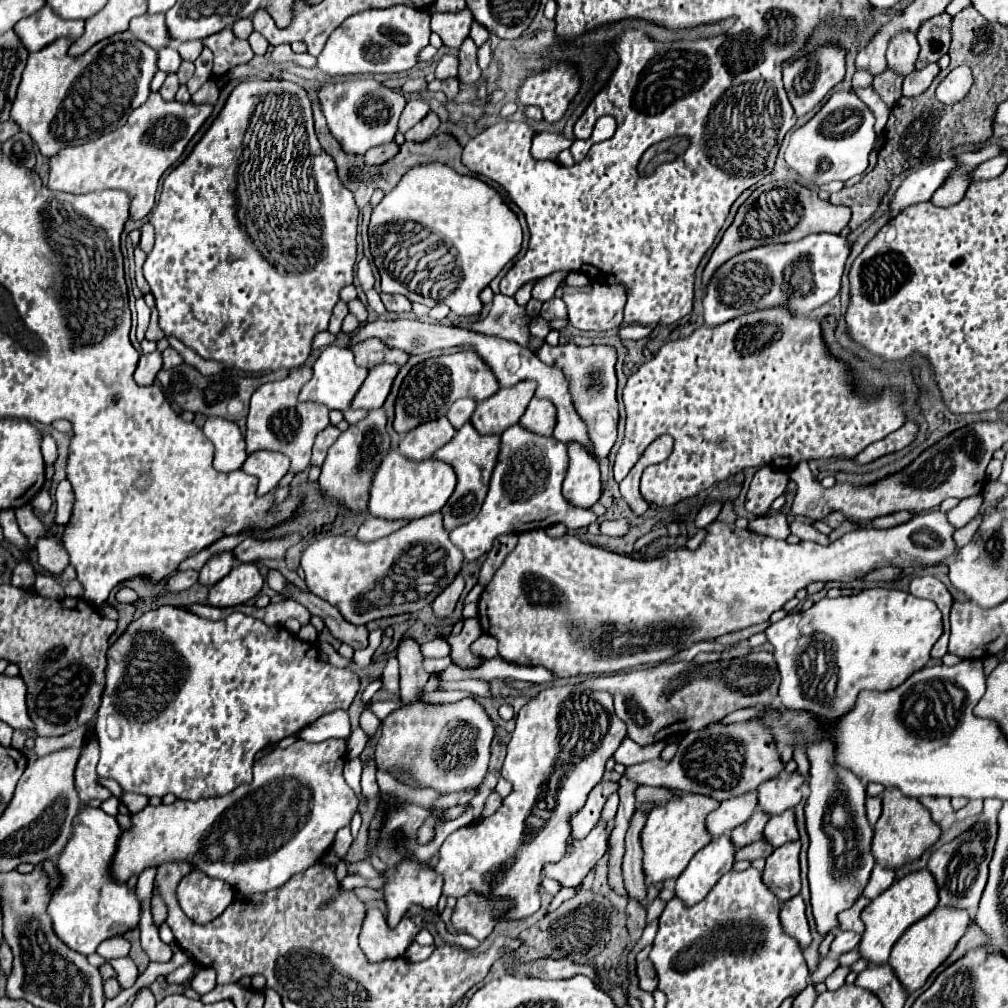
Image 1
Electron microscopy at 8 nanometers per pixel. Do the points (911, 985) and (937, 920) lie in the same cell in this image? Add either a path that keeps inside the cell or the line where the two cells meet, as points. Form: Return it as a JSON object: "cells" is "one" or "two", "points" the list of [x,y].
{"cells":"one","points":[[921,978]]}

